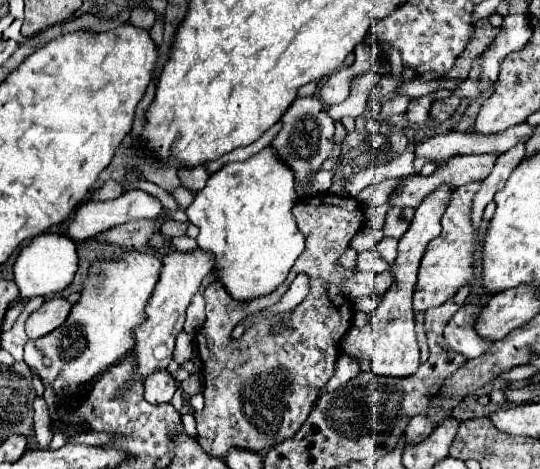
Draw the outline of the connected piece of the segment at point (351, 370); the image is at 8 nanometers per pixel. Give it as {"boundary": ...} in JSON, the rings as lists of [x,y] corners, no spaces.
{"boundary":[[[342,352],[340,358],[338,358],[338,362],[336,362],[336,372],[334,372],[334,376],[332,376],[330,382],[324,386],[324,390],[318,394],[318,398],[324,396],[324,394],[328,394],[328,392],[338,390],[346,380],[354,378],[358,372],[360,372],[360,368],[354,364],[354,360],[350,360],[350,356]]]}

